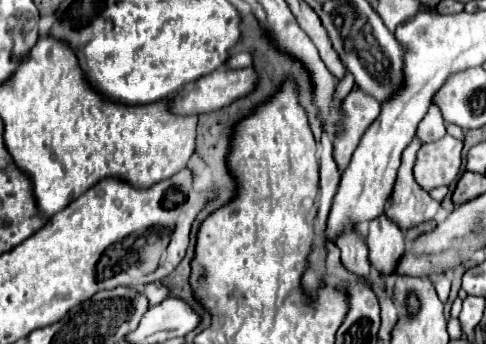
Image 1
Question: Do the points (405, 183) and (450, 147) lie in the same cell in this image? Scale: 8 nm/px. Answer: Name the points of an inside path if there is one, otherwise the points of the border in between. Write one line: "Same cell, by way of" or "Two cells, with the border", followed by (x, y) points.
Two cells, with the border (424, 143), (424, 147), (419, 151), (414, 170), (416, 180), (420, 183), (420, 186), (423, 186), (424, 190), (429, 191)

